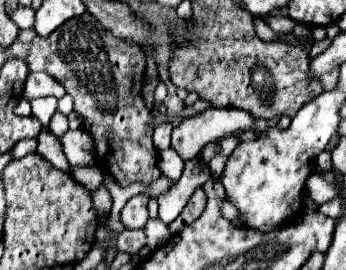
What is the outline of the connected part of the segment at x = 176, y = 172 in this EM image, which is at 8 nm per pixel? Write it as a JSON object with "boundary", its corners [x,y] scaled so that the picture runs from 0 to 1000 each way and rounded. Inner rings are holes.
{"boundary":[[[486,548],[486,556],[462,563],[457,622],[462,622],[462,637],[468,637],[480,659],[491,659],[491,667],[514,667],[520,644],[526,644],[526,622],[532,622],[532,593],[514,578],[509,556]]]}

